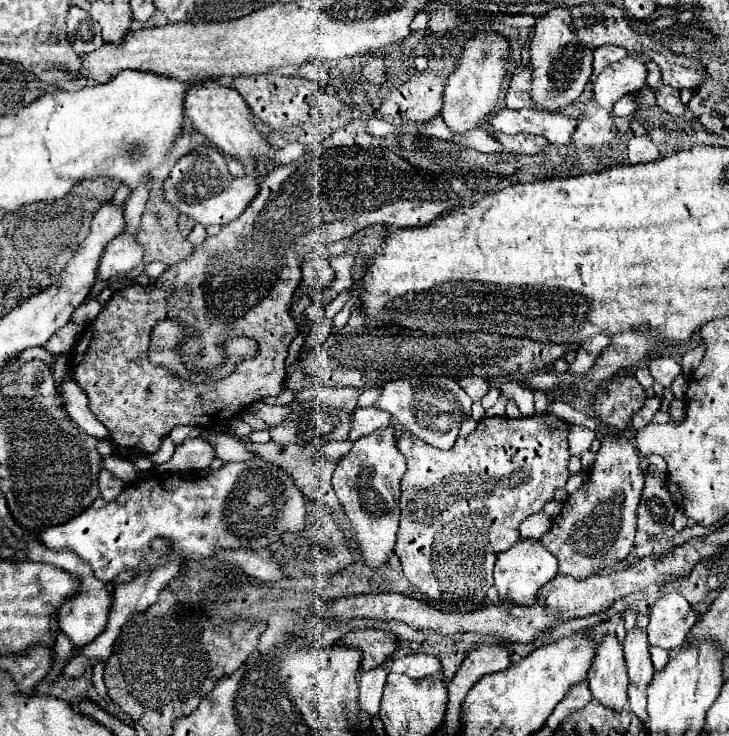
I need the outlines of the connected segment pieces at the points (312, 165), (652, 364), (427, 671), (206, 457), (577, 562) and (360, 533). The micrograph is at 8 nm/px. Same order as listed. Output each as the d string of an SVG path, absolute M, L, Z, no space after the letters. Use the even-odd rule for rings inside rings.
M383 139L381 145L309 153L289 165L275 167L261 181L259 193L249 207L235 221L223 225L219 235L207 237L185 261L169 267L153 285L129 285L111 295L99 313L101 321L97 317L91 323L91 333L83 333L75 345L71 373L75 383L87 393L91 413L107 427L115 445L149 455L159 449L175 425L213 427L219 421L233 419L235 413L261 397L277 397L285 389L283 363L287 355L283 355L283 351L291 345L291 331L295 331L289 307L293 291L301 281L303 255L315 247L351 237L373 223L387 223L399 229L423 227L461 207L461 197L451 189L447 179L427 175L393 151L395 141ZM167 317L179 317L189 325L197 325L205 337L215 337L215 331L225 337L251 337L257 341L257 355L237 363L235 371L221 381L205 379L201 383L189 383L189 379L175 377L161 365L151 365L147 357L149 333L159 319Z
M661 355L661 357L650 357L648 370L663 387L671 387L671 383L675 381L675 377L681 373L681 365L669 357L669 355Z
M409 655L409 657L399 657L391 661L391 671L393 673L405 673L411 679L425 679L425 677L437 677L445 681L441 661L431 657L431 655Z
M197 437L197 439L185 439L181 445L175 447L173 457L156 467L159 475L163 473L197 473L201 469L207 469L213 461L215 453L211 445Z
M605 433L587 481L581 485L581 489L569 495L569 499L563 503L563 511L553 517L551 529L537 539L557 557L557 575L587 579L607 567L613 567L629 555L635 537L641 489L643 471L639 465L637 449L625 435Z
M385 427L371 435L359 437L353 443L353 449L337 463L337 469L333 473L333 489L345 509L345 515L351 523L353 539L357 543L355 551L363 559L363 563L371 569L381 569L389 557L393 557L393 547L397 541L397 529L399 529L399 481L405 473L405 459L395 447L395 429Z

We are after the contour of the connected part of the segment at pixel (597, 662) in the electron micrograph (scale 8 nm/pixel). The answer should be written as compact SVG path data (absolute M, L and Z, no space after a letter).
M605 635L595 651L593 665L587 675L593 699L611 711L627 709L627 667L623 647L615 635Z

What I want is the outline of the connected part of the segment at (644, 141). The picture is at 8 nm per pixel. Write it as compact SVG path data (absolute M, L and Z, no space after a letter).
M633 137L627 143L627 155L629 155L629 161L633 165L649 163L649 161L659 159L659 151L657 151L655 143L649 137Z

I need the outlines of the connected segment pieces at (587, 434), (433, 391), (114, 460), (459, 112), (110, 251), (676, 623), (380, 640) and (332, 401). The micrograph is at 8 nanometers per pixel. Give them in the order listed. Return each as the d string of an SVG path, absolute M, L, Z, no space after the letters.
M569 423L569 449L571 449L571 455L581 455L581 453L589 451L593 439L595 439L595 431L591 431L583 425Z
M415 375L385 381L375 407L389 411L401 425L405 425L407 431L437 449L453 447L463 421L471 417L471 399L467 399L467 393L459 387L457 379L437 375Z
M105 455L103 467L107 471L111 471L113 475L117 475L119 479L123 479L125 485L131 485L131 483L137 481L137 469L133 467L133 463L129 459L123 459L123 457L117 457L117 455Z
M487 33L473 37L461 55L459 67L447 77L445 93L443 93L443 119L453 133L467 133L477 129L487 117L493 113L499 93L501 93L501 79L507 71L507 55L509 43L499 33Z
M115 237L105 245L105 251L99 259L97 279L107 281L111 275L125 275L137 267L143 259L143 249L133 237Z
M669 593L657 599L649 615L647 637L649 645L675 651L687 643L689 631L697 621L697 613L679 593Z
M379 629L349 631L345 637L335 641L335 645L361 651L363 659L361 659L359 671L371 671L389 657L389 633L379 631Z
M311 387L311 389L305 389L301 393L295 395L295 401L297 403L303 403L303 401L311 401L311 399L317 399L321 404L337 407L343 409L346 413L351 415L356 408L357 401L362 394L363 390L358 388L335 388L335 387Z

